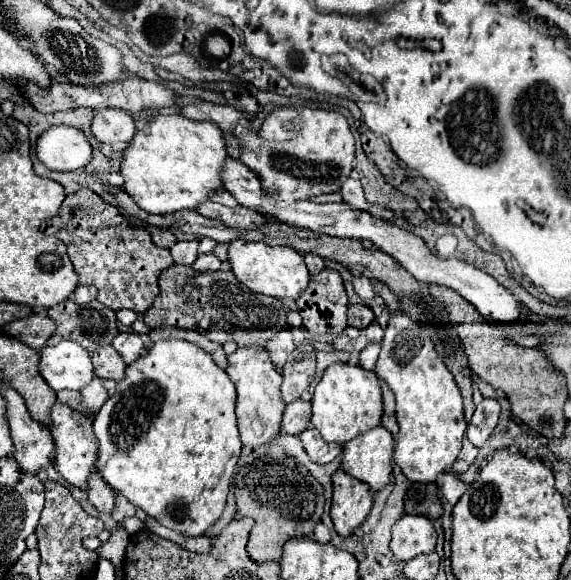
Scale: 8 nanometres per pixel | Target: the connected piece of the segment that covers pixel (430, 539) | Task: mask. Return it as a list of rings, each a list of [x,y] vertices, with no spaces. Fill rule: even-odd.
[[[402,515],[392,527],[390,549],[398,561],[410,561],[416,555],[432,553],[436,547],[436,529],[422,515]]]

